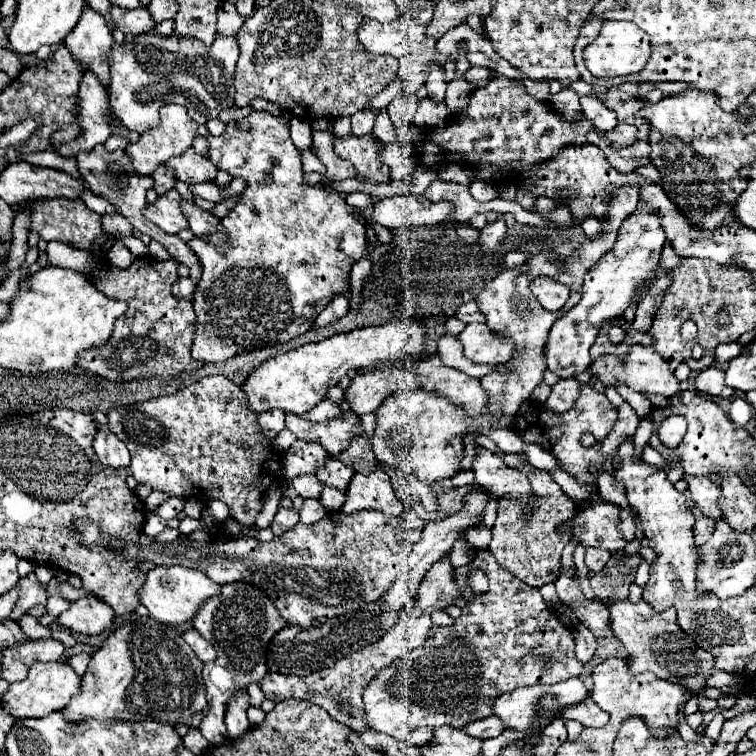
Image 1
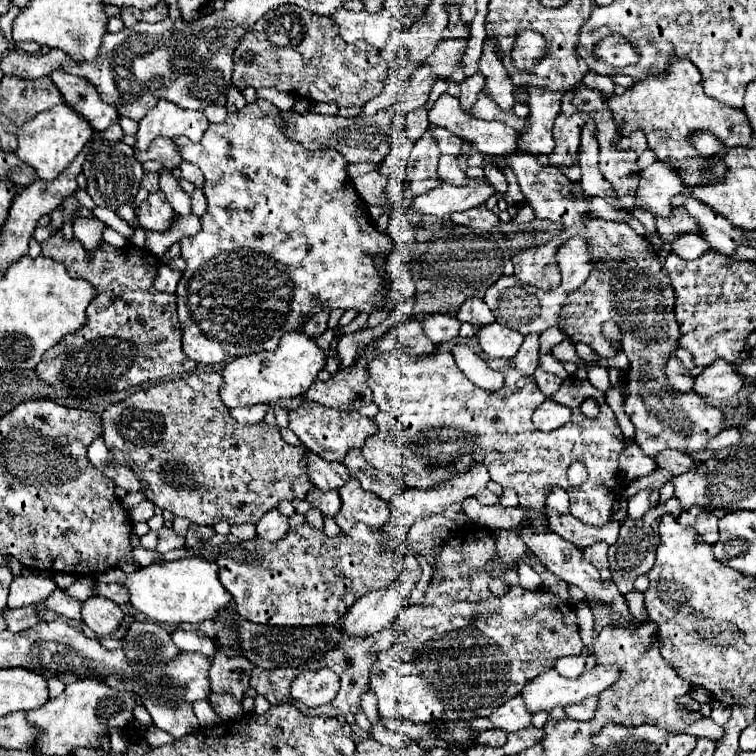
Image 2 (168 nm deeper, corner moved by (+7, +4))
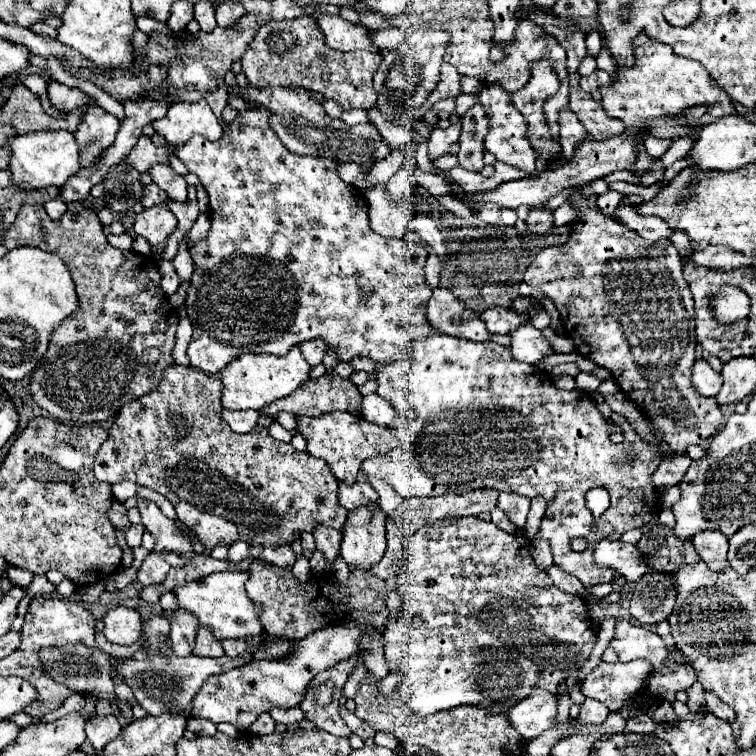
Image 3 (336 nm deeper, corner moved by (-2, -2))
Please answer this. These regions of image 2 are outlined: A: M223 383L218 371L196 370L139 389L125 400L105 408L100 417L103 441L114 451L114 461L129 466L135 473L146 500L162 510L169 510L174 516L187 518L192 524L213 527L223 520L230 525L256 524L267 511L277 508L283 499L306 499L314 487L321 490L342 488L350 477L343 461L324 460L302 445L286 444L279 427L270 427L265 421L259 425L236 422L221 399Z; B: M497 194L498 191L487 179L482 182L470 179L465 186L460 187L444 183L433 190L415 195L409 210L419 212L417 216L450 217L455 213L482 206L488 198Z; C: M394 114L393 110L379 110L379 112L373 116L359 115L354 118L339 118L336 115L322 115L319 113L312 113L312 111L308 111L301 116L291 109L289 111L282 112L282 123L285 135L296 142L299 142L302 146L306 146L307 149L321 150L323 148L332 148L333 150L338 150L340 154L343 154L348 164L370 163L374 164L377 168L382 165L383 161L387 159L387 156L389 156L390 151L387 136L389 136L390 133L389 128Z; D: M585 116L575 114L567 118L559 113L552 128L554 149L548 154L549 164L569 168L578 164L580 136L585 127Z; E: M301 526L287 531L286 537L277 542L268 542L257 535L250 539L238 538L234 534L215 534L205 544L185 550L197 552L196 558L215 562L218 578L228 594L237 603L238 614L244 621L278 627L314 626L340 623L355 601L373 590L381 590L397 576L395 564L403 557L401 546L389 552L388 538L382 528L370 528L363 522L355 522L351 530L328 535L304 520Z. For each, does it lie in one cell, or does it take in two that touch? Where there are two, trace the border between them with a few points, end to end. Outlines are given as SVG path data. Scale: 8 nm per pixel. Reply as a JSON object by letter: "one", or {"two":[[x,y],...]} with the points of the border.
{"A":{"two":[[305,448],[301,454],[303,470],[314,486]]},"B":"one","C":"one","D":"one","E":"one"}

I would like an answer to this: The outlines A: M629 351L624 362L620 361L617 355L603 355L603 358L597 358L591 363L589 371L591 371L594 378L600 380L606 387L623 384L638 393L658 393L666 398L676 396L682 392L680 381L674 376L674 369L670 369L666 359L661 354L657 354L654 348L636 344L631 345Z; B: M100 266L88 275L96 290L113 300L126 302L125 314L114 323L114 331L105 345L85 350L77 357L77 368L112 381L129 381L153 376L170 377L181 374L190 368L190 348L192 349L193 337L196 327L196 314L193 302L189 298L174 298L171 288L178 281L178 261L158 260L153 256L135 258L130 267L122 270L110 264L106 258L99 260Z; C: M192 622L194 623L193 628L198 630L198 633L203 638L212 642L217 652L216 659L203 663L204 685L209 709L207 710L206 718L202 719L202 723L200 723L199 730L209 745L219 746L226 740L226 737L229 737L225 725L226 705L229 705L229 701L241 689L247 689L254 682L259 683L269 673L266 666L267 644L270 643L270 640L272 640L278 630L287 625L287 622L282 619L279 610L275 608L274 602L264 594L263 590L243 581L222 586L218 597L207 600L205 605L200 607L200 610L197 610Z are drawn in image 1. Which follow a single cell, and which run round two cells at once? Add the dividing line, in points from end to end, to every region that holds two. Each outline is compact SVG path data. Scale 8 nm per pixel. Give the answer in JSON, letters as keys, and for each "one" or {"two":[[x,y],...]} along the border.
{"A":"one","B":"one","C":"one"}

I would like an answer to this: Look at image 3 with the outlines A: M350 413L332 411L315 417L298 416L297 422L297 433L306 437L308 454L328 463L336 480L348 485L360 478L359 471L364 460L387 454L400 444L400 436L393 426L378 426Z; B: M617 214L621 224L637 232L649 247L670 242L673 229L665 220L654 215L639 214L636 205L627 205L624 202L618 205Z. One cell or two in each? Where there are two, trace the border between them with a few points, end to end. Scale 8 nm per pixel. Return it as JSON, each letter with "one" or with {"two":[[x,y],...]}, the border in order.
{"A":"one","B":"one"}

